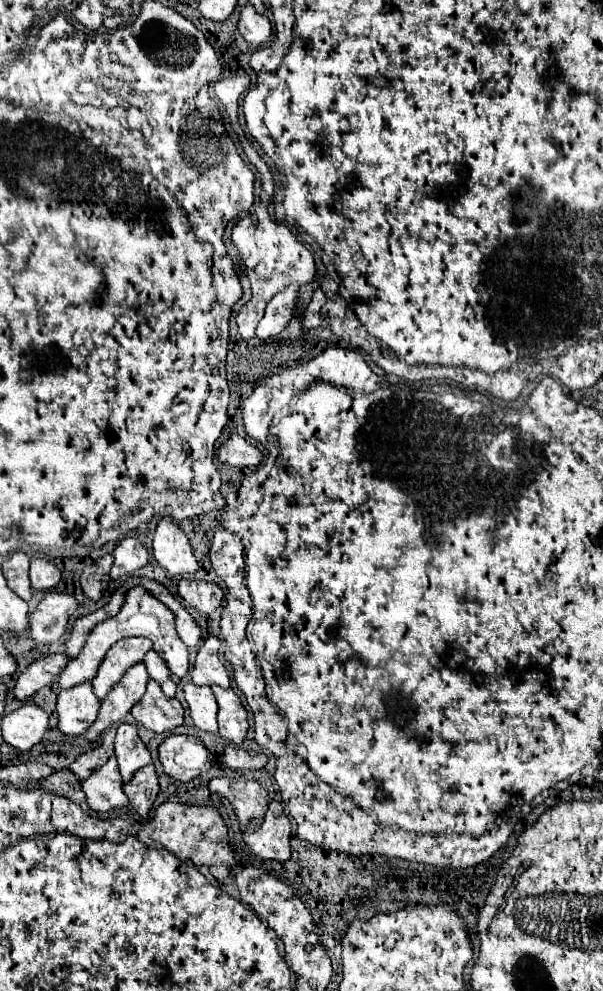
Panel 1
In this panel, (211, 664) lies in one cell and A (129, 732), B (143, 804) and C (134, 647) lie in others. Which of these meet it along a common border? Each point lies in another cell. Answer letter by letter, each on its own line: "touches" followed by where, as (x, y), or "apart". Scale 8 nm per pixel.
A: apart
B: apart
C: apart

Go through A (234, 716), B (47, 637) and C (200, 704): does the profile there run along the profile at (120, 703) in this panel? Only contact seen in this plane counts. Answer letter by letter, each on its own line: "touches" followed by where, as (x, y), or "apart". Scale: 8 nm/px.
A: apart
B: apart
C: apart

